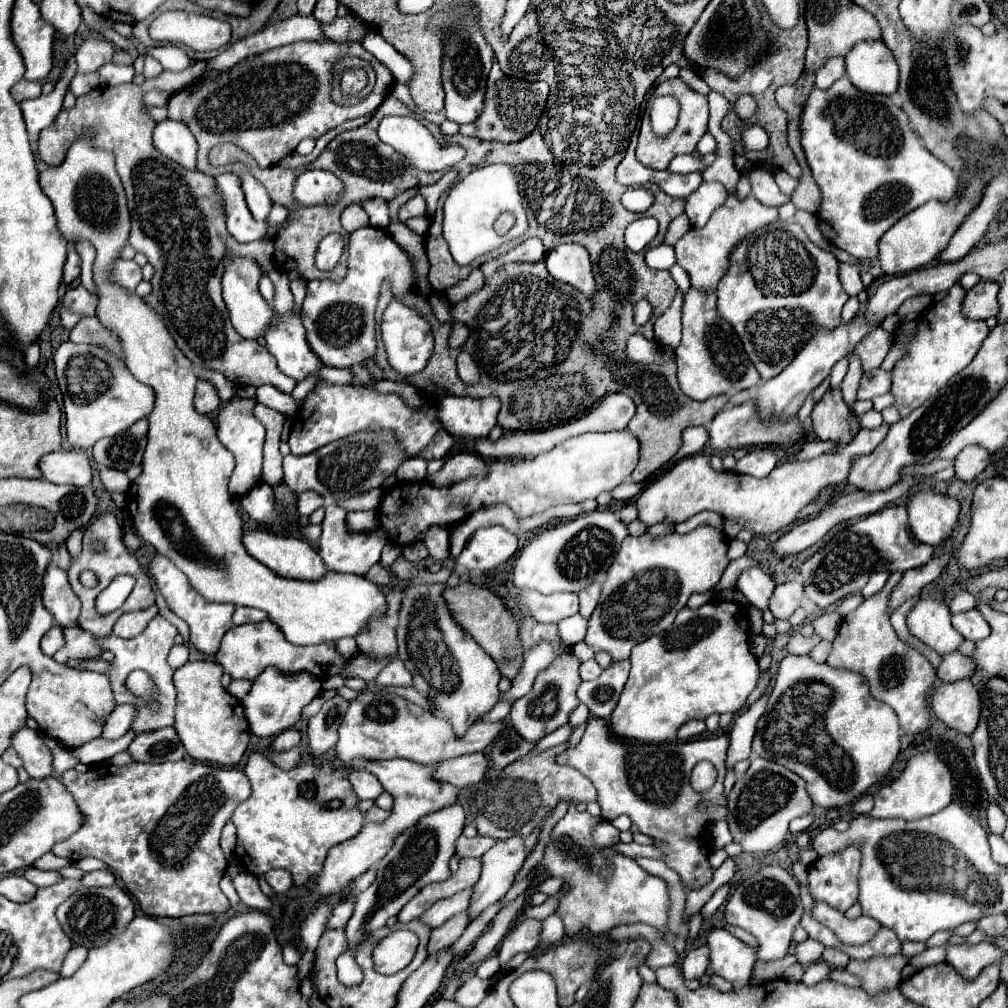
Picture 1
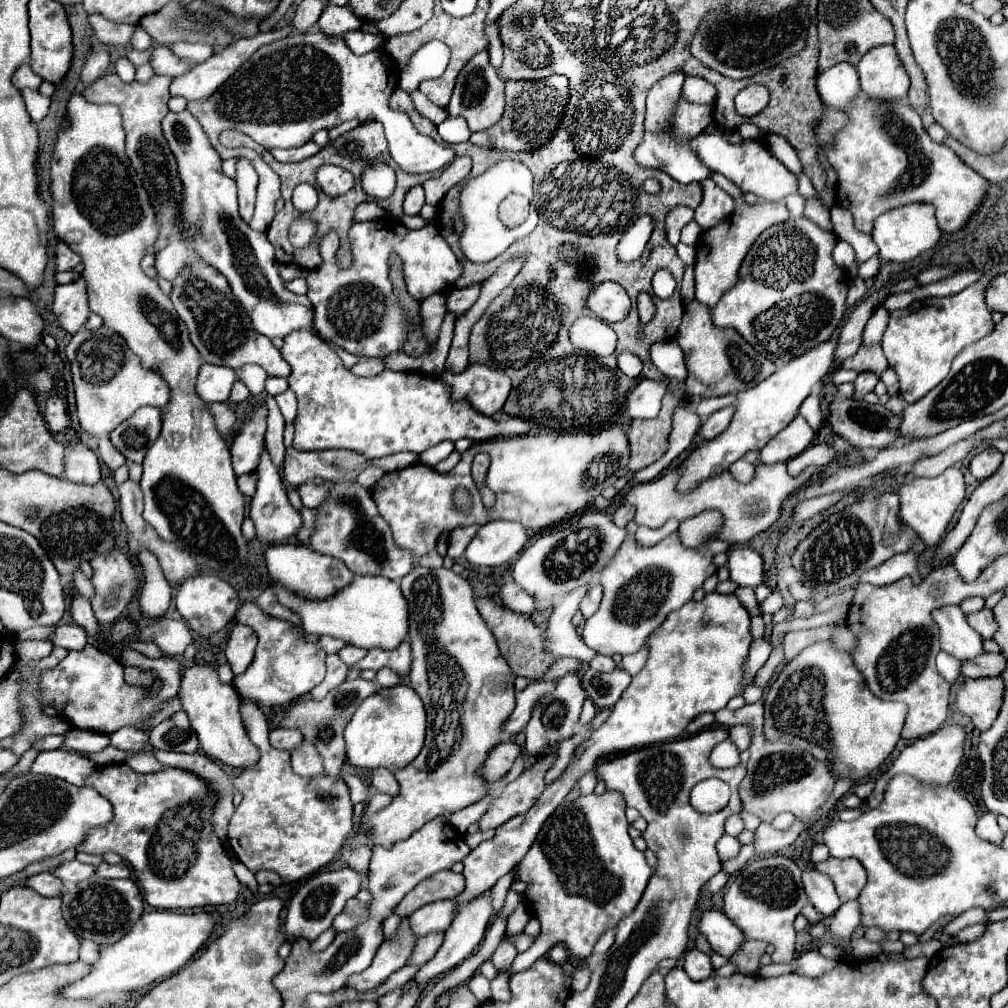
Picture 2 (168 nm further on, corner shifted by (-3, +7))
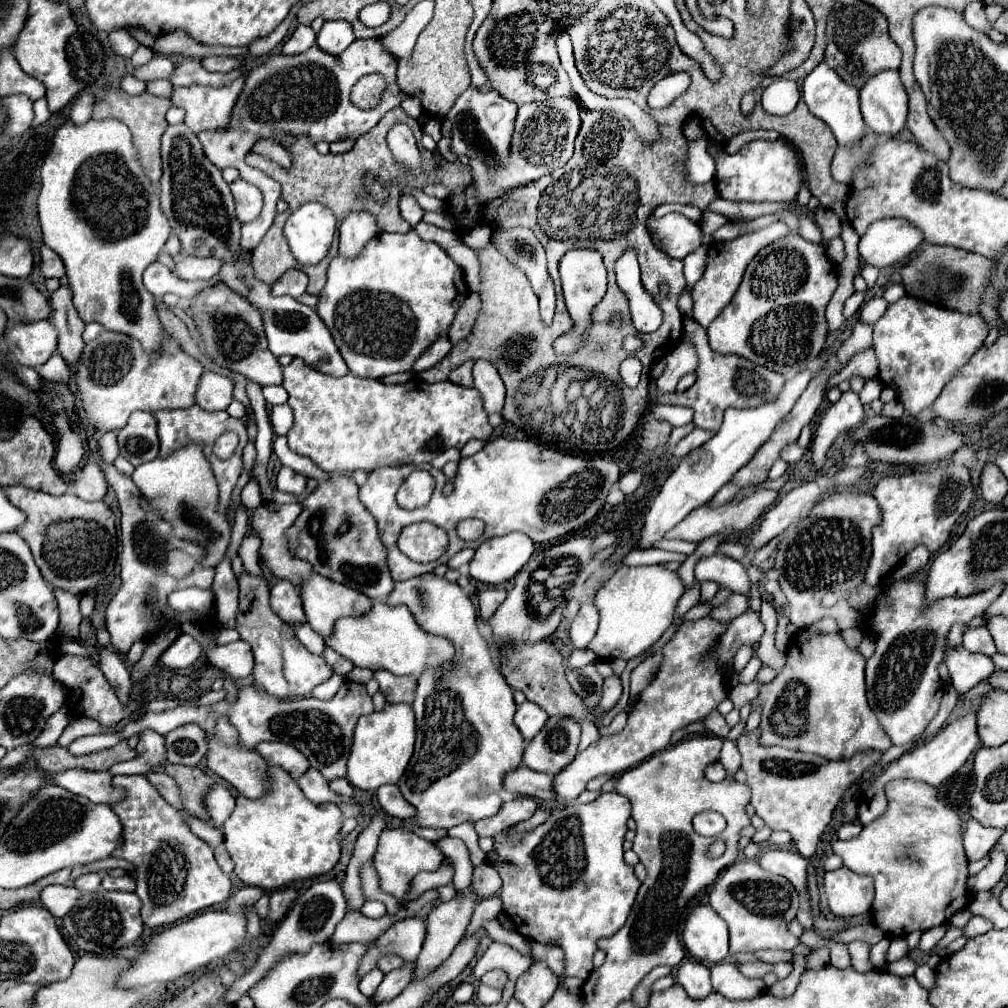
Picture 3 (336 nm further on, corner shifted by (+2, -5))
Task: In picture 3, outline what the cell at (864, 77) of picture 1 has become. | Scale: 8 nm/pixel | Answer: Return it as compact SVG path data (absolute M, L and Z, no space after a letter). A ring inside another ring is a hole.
M881 71L861 89L861 113L877 135L897 135L907 121L907 91L897 71Z

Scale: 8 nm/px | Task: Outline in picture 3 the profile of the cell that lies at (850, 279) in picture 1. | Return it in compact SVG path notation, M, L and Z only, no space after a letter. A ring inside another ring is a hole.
M835 237L827 243L827 255L829 259L833 259L835 263L841 263L845 259L845 247L843 247L843 241L841 237Z

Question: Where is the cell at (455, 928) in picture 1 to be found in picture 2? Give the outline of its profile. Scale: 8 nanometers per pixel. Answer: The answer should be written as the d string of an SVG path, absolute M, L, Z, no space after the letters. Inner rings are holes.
M432 933L432 935L424 935L418 939L416 947L414 947L414 955L410 957L410 965L422 965L428 959L432 959L432 955L436 955L436 949L440 949L440 943L444 943L444 933Z

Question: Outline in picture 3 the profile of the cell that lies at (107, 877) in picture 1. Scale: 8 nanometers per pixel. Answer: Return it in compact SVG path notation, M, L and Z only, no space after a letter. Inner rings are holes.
M131 875L125 877L103 877L103 889L113 889L113 891L135 891L135 879Z

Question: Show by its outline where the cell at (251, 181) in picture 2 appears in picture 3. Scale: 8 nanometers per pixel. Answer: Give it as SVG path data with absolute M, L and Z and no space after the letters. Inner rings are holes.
M237 179L235 183L231 183L231 193L235 197L237 219L241 223L249 223L259 217L259 213L263 209L263 195L255 185L251 185L243 179Z

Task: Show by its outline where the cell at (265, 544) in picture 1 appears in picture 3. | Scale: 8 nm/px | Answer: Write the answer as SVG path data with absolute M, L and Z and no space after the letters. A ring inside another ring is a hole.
M311 573L311 577L299 589L299 593L301 593L301 599L303 599L307 623L311 623L311 627L315 631L319 631L323 637L331 637L337 619L341 619L341 617L353 617L353 615L359 617L359 615L371 611L371 607L373 607L373 601L367 595L363 595L363 593L355 591L353 587L343 585L343 583L335 583L331 579L319 577L315 573Z

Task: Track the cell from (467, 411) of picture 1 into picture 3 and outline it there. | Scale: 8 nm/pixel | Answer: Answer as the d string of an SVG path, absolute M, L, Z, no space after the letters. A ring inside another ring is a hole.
M479 359L475 363L475 389L483 395L483 407L487 413L499 413L503 409L505 401L505 385L497 373L497 369L485 361Z

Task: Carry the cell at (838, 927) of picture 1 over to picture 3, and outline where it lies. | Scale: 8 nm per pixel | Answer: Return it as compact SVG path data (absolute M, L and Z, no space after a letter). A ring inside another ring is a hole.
M771 849L757 857L757 863L775 875L783 875L805 897L807 895L807 859L789 849Z

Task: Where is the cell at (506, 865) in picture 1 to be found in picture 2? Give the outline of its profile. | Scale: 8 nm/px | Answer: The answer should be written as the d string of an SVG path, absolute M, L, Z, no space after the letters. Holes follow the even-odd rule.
M490 889L484 891L478 899L470 899L468 903L462 903L462 907L458 909L458 915L452 921L452 927L448 927L446 931L446 939L442 943L442 947L438 949L438 953L434 955L434 959L430 959L428 963L422 965L422 969L416 973L414 981L420 985L430 983L434 977L444 975L446 971L454 969L456 965L460 965L468 955L472 955L476 951L476 947L480 945L480 941L484 939L484 931L490 923L492 917L492 897L490 897Z

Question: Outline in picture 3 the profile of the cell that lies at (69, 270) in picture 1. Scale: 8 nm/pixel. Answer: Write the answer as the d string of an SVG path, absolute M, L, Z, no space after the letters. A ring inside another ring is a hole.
M47 245L41 247L41 273L45 277L63 277L65 275L65 267L63 261L59 259L59 255L55 255L55 251L51 251Z

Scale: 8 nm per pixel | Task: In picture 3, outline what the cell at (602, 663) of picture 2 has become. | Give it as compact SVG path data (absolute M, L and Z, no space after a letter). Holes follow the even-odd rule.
M609 677L605 679L605 685L603 685L603 697L599 701L599 707L603 711L611 711L619 699L623 695L623 685L621 685L621 679L619 677Z

